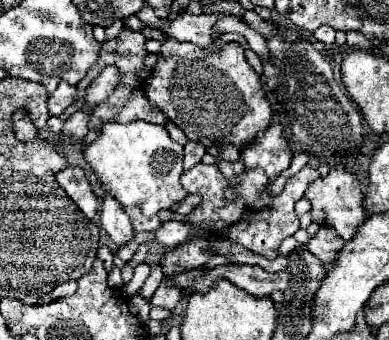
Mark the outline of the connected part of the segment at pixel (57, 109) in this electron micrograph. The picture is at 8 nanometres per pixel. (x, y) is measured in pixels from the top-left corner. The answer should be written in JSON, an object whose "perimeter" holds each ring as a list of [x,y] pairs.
{"perimeter":[[[59,83],[59,87],[55,89],[55,93],[47,101],[49,113],[51,115],[61,115],[71,103],[75,103],[75,93],[77,93],[77,89],[73,85]]]}

